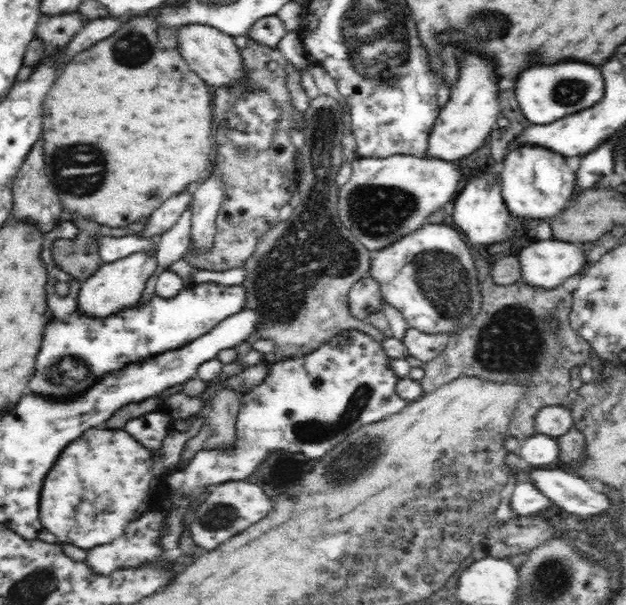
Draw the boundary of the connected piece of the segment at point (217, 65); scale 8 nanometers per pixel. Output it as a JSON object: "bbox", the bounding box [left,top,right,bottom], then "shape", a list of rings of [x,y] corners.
{"bbox":[178,24,247,86],"shape":[[[188,24],[178,29],[178,50],[194,71],[208,86],[236,85],[246,83],[247,73],[241,49],[234,45],[234,37],[218,28],[200,24]]]}

